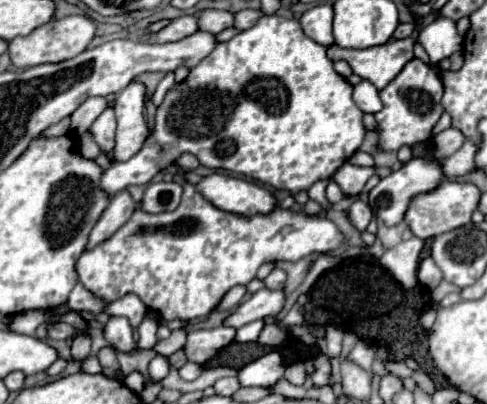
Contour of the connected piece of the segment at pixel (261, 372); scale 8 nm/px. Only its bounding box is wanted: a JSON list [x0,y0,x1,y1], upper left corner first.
[238,351,284,387]

